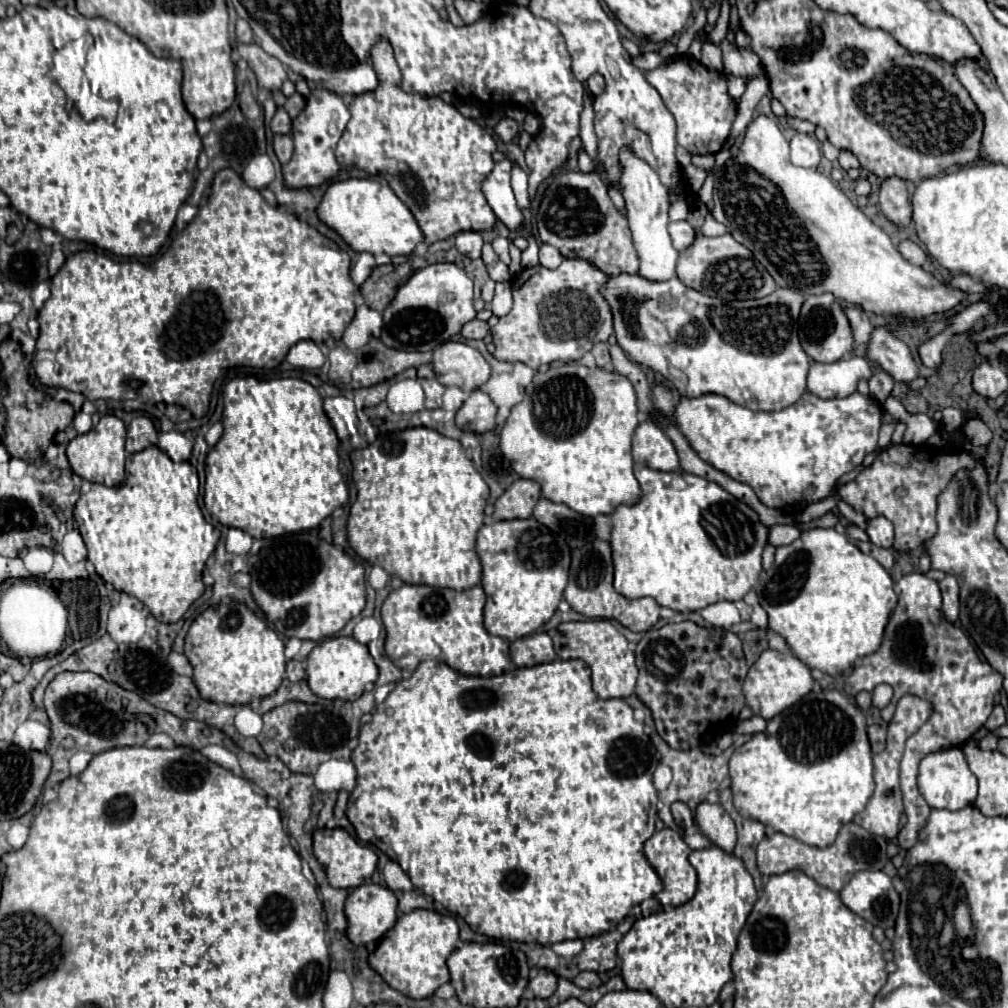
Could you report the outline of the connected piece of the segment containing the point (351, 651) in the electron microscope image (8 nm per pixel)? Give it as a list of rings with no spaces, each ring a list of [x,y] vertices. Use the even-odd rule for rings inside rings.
[[[335,636],[335,638],[327,638],[323,642],[319,642],[309,658],[307,658],[307,682],[309,688],[321,696],[321,698],[329,698],[329,700],[357,700],[363,692],[365,686],[377,680],[377,664],[373,662],[367,646],[363,646],[361,642],[355,642],[353,637]]]

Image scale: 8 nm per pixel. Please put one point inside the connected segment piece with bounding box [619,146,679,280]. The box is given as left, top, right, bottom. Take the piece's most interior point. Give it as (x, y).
(645, 197)

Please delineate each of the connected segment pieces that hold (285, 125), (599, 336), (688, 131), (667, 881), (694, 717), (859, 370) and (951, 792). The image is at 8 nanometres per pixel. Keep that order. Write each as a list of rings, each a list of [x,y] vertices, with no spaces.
[[[277,108],[277,114],[273,116],[273,122],[271,122],[271,130],[273,130],[273,134],[289,134],[291,132],[291,118],[287,116],[287,112],[283,108]]]
[[[565,258],[555,270],[543,268],[541,264],[525,268],[519,278],[513,280],[511,312],[491,328],[497,346],[493,356],[501,362],[523,362],[539,368],[555,360],[579,360],[593,344],[607,342],[613,334],[613,316],[597,288],[605,282],[607,274],[579,258]]]
[[[677,56],[673,62],[645,72],[647,82],[661,94],[667,110],[677,122],[677,142],[691,154],[717,154],[735,120],[735,110],[727,96],[723,72],[707,70],[701,62],[689,56]]]
[[[663,828],[659,832],[655,832],[647,842],[645,842],[645,856],[651,862],[651,866],[655,868],[655,872],[659,874],[661,882],[663,882],[663,892],[659,892],[655,898],[661,902],[663,908],[675,908],[681,906],[685,902],[689,902],[697,890],[697,872],[695,868],[689,864],[687,856],[691,854],[691,848],[683,842],[681,834],[671,830],[671,828]]]
[[[679,622],[661,626],[659,630],[649,630],[643,634],[635,648],[639,678],[635,694],[651,710],[659,736],[675,750],[689,750],[715,740],[723,732],[731,732],[737,724],[737,716],[745,706],[743,698],[743,678],[747,676],[747,662],[741,650],[741,640],[731,630],[705,628],[703,626],[703,660],[701,660],[701,626],[695,622]]]
[[[851,356],[833,364],[813,362],[807,390],[819,398],[845,398],[857,390],[861,378],[871,378],[871,366],[865,358]]]
[[[961,748],[941,750],[937,754],[929,754],[923,758],[919,766],[919,792],[927,800],[931,808],[945,808],[945,810],[963,810],[975,804],[977,798],[977,778],[971,774],[967,760]]]

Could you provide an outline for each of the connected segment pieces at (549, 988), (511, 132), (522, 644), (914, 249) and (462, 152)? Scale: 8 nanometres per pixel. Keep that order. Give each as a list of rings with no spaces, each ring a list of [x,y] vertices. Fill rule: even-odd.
[[[541,970],[535,978],[529,980],[529,988],[537,998],[549,998],[557,990],[557,976],[549,970]]]
[[[501,118],[497,124],[495,124],[495,134],[505,142],[509,144],[517,134],[519,134],[519,124],[511,118]]]
[[[535,632],[511,642],[511,660],[519,668],[553,662],[555,658],[557,654],[553,650],[553,640],[547,632]]]
[[[903,240],[903,242],[899,244],[899,252],[903,254],[903,258],[907,258],[907,260],[909,260],[911,264],[915,264],[915,266],[923,266],[923,264],[927,262],[925,250],[923,250],[919,244],[911,242],[911,240]]]
[[[385,40],[375,44],[375,48],[371,50],[371,58],[381,84],[373,92],[355,96],[351,104],[351,120],[335,150],[337,160],[345,166],[355,166],[369,174],[379,174],[381,178],[385,178],[395,194],[409,206],[409,210],[417,218],[427,244],[451,238],[461,230],[491,230],[497,218],[479,186],[493,170],[491,154],[497,148],[493,136],[489,136],[471,118],[461,116],[455,106],[445,104],[441,98],[421,98],[419,94],[403,92],[399,88],[401,72],[393,58],[393,50]]]

